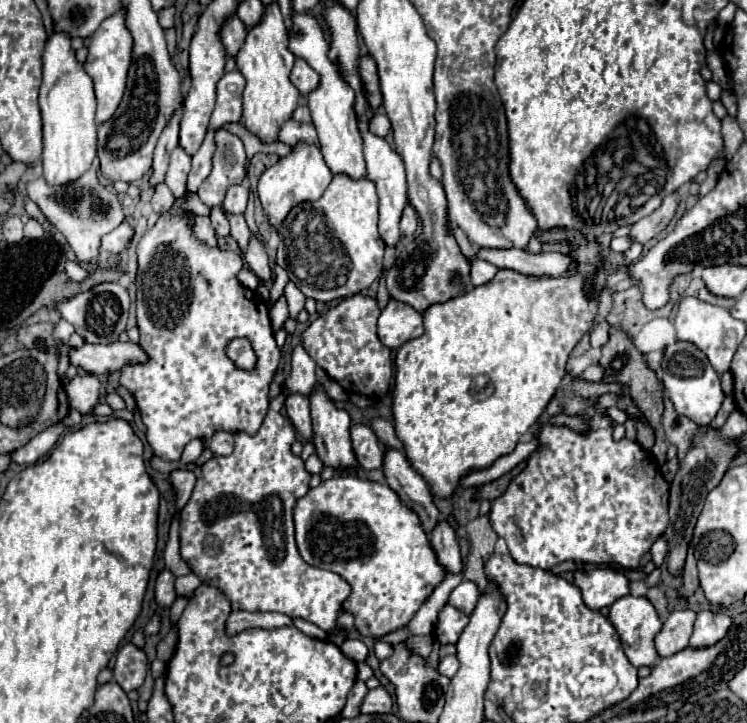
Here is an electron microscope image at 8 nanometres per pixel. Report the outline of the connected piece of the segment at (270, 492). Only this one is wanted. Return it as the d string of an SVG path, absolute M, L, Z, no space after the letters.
M282 394L278 398L272 400L270 408L268 408L268 414L266 414L266 420L262 422L262 428L258 430L258 436L246 436L244 432L238 432L236 434L236 448L230 456L214 456L212 460L208 460L204 466L202 466L202 478L196 482L194 486L194 492L192 492L192 498L190 502L186 504L186 508L180 512L180 556L188 562L188 566L192 568L192 572L206 584L212 584L212 586L218 586L222 588L222 592L226 592L228 600L232 602L232 610L250 610L250 612L280 612L280 614L286 614L290 618L304 618L312 624L316 624L318 628L322 628L326 634L328 634L328 640L334 642L336 646L342 646L342 642L346 640L346 630L338 626L338 614L342 612L344 608L344 602L348 600L350 592L352 592L352 586L342 578L338 576L336 572L330 572L330 570L322 570L322 568L316 568L316 566L310 566L302 560L302 556L298 554L298 548L296 548L296 542L294 542L294 504L298 502L298 498L306 496L308 492L308 482L310 482L310 474L306 472L304 468L304 462L300 460L300 456L294 456L290 452L290 446L296 442L296 430L294 426L290 424L290 420L286 420L280 410L282 410Z

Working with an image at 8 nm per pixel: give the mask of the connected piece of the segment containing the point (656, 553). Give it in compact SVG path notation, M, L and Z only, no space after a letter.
M660 534L660 536L656 538L656 542L652 544L652 548L650 548L650 552L652 552L652 560L654 560L654 564L656 564L656 566L662 566L662 564L664 564L666 550L668 550L666 536L664 536L664 534Z

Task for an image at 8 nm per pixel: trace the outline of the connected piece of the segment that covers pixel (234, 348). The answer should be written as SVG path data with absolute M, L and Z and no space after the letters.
M234 338L234 340L230 340L230 344L226 346L226 354L240 370L256 368L258 356L256 356L256 352L254 352L254 348L252 348L248 338Z

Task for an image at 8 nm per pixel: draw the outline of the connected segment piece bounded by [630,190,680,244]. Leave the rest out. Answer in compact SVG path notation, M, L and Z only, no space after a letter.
M676 190L676 192L672 192L672 194L668 194L668 196L664 198L664 202L662 202L662 206L660 206L658 210L654 210L654 212L648 214L646 218L638 220L638 222L632 226L630 236L632 236L636 242L640 242L640 244L646 244L650 238L656 238L656 236L670 224L670 220L674 218L678 204L680 204L680 194L678 194L678 190Z

